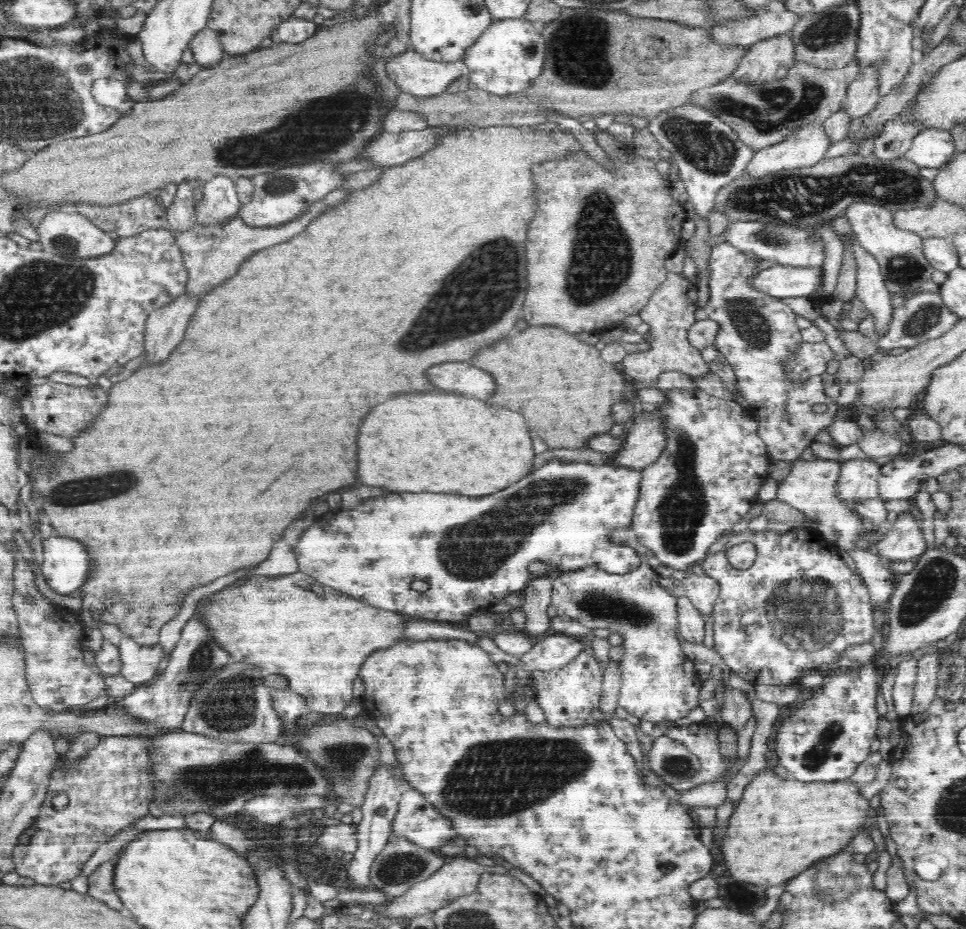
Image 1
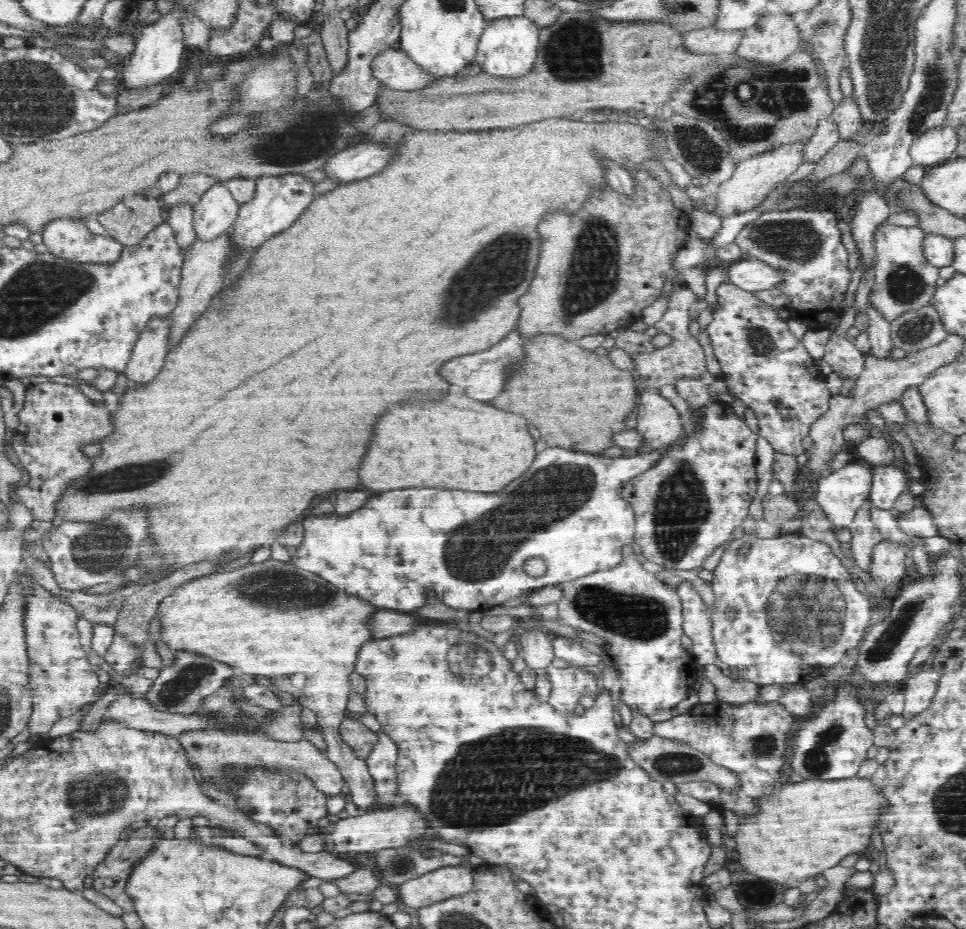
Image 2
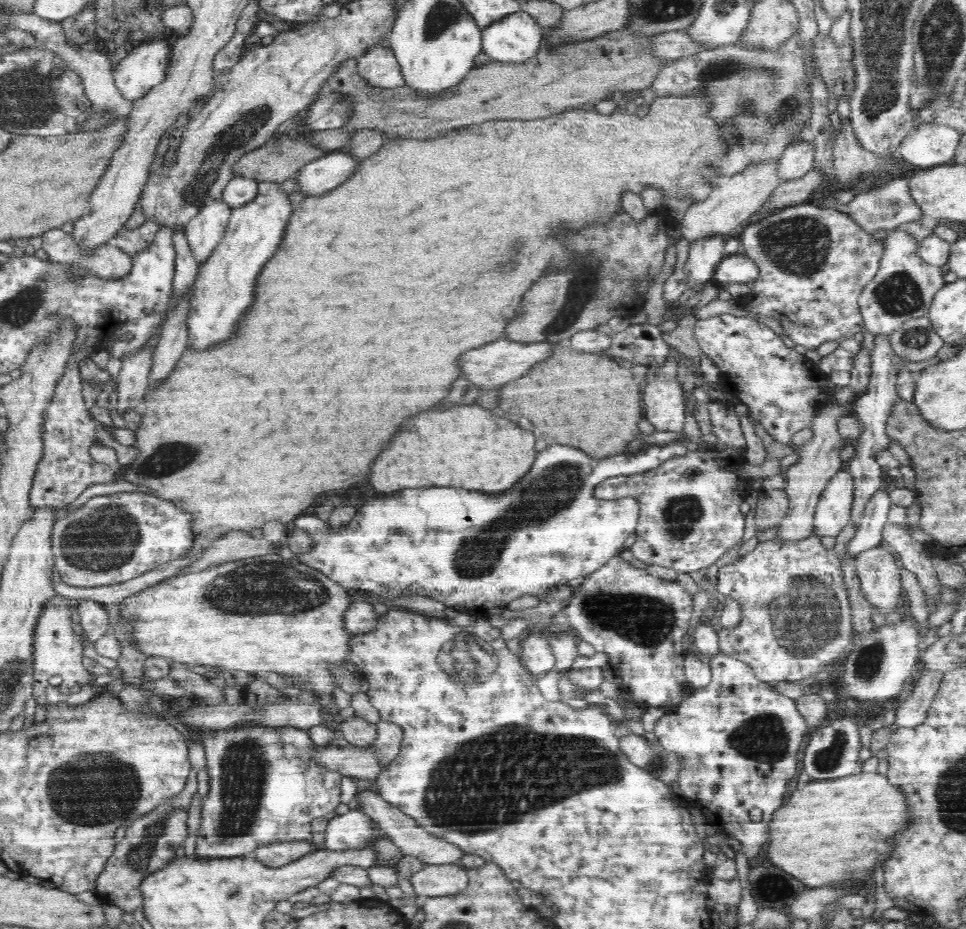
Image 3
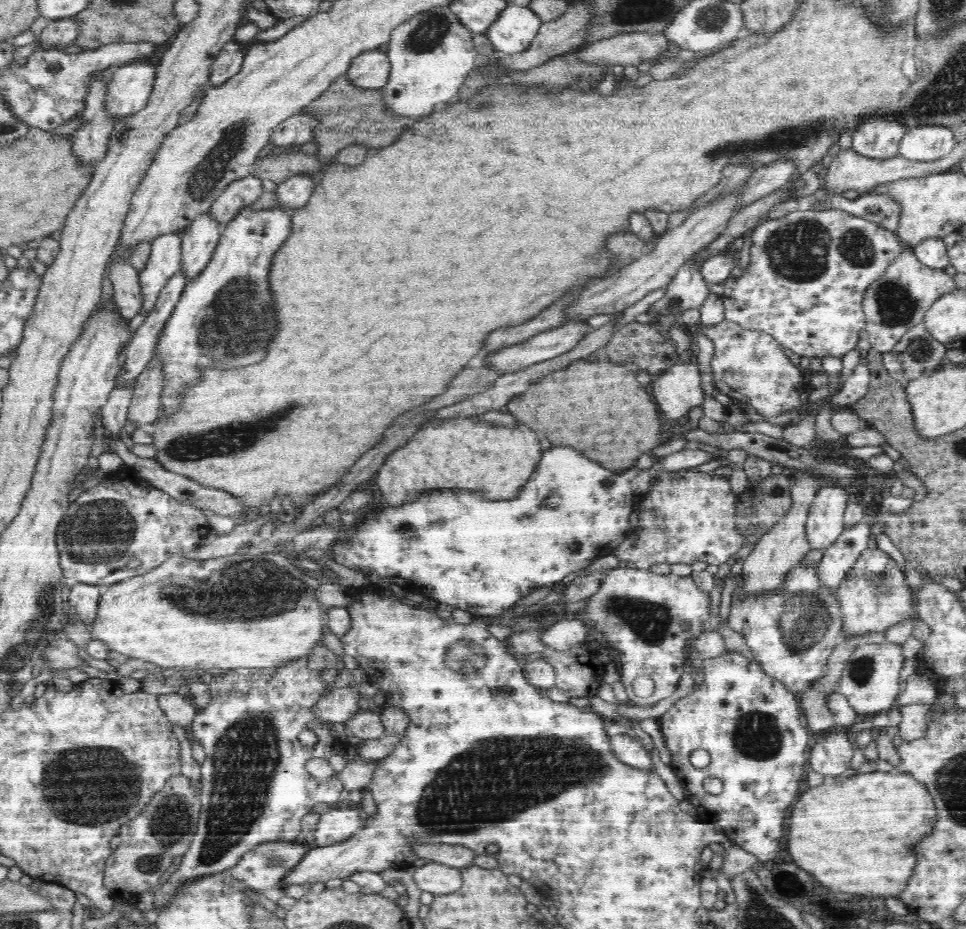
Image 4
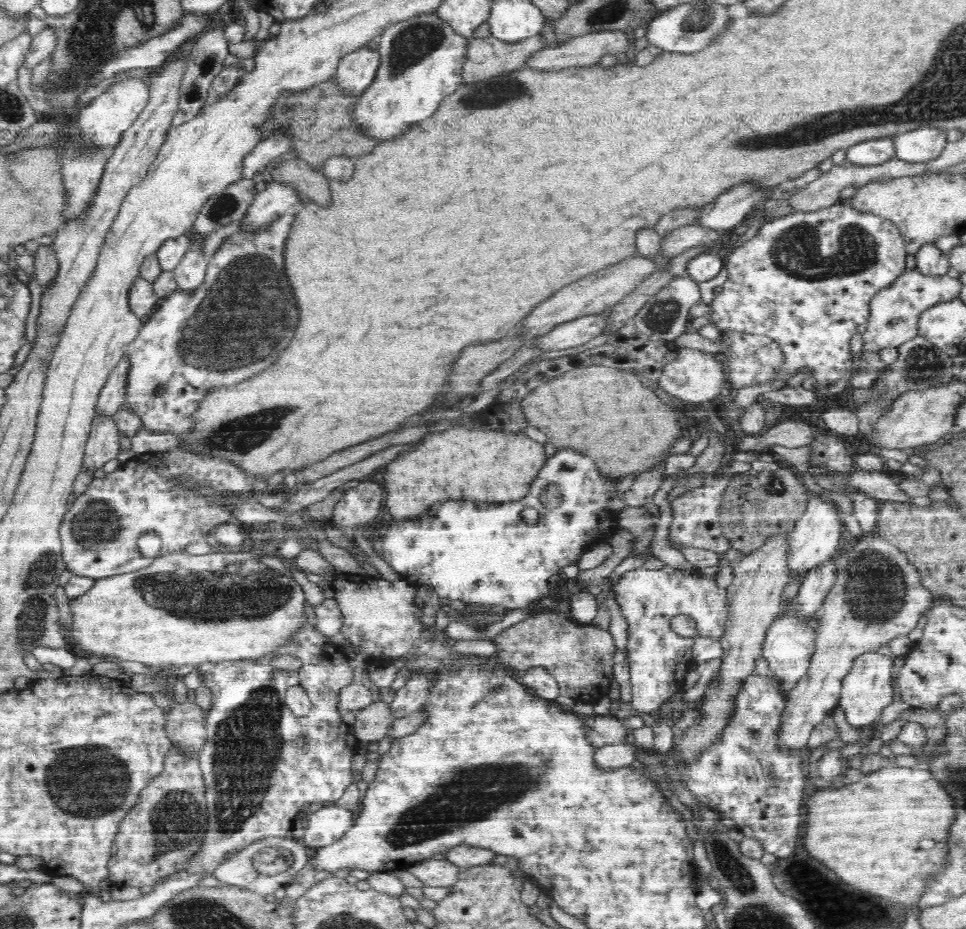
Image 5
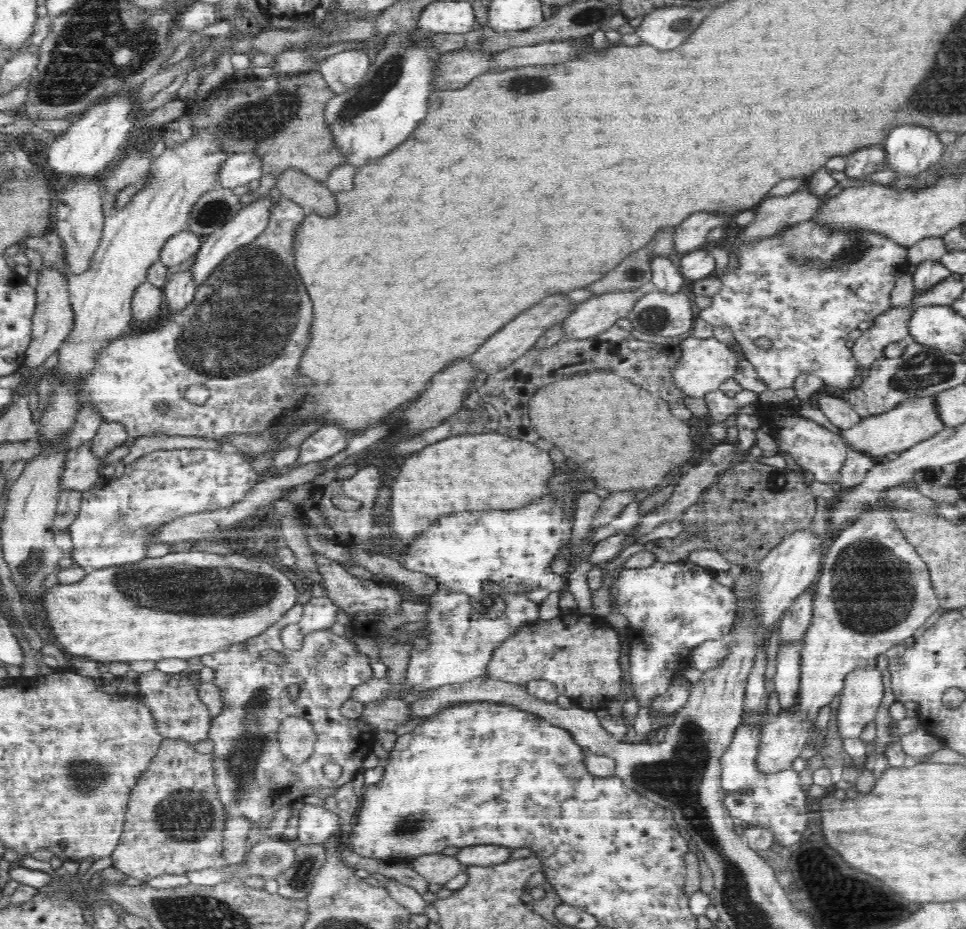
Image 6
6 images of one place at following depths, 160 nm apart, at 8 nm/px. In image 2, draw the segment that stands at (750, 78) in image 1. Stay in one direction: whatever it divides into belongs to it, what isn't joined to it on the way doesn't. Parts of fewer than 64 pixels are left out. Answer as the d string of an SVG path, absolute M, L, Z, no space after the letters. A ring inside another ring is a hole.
M768 11L752 28L748 28L744 32L744 38L738 46L737 55L745 58L750 62L768 66L768 64L780 64L784 62L790 54L799 51L801 38L793 15L782 12L778 15L772 15Z

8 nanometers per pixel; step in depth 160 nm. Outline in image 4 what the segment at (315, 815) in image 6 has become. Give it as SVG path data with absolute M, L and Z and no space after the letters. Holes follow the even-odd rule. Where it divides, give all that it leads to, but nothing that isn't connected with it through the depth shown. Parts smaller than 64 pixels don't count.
M337 804L321 814L314 832L313 846L323 847L348 840L365 824L360 819L360 809Z

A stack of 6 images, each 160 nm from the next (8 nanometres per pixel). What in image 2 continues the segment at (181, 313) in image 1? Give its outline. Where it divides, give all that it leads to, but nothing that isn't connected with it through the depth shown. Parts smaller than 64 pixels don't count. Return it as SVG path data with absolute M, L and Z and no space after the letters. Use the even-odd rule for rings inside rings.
M154 317L148 321L140 333L134 350L124 368L129 384L144 385L156 378L164 366L169 353L168 336L172 328L172 319Z

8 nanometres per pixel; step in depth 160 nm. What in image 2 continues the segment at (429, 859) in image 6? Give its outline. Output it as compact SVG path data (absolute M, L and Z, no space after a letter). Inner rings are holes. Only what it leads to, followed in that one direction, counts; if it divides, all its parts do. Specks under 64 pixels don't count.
M471 866L437 868L401 884L397 888L398 903L401 909L415 913L424 906L470 892L473 880Z

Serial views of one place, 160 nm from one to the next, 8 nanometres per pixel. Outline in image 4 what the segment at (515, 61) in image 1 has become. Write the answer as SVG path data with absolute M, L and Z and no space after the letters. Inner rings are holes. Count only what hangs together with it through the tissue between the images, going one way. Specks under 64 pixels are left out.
M509 3L485 34L493 50L516 54L532 44L542 24L542 19L529 7Z

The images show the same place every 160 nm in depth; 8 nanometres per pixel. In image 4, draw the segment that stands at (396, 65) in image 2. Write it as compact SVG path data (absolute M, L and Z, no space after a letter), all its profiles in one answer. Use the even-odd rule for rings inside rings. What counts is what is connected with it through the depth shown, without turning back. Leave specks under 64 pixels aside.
M378 49L362 52L352 60L346 74L358 88L382 89L390 76L388 55Z

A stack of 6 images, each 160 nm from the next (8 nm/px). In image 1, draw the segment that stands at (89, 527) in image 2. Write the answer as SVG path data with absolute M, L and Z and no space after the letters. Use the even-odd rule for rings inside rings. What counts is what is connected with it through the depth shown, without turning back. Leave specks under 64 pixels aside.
M55 536L43 538L42 576L59 595L70 595L88 580L90 558L80 542Z

